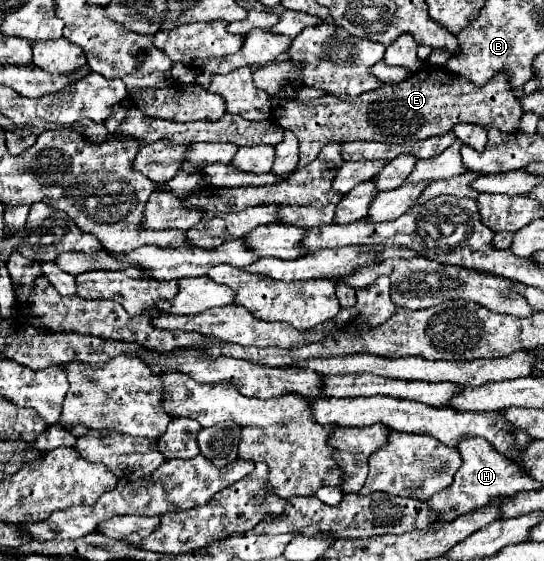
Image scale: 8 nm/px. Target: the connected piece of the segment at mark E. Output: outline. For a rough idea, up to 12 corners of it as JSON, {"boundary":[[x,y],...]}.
{"boundary":[[433,65],[353,99],[283,103],[297,167],[329,141],[403,145],[459,121],[511,133],[509,75]]}

